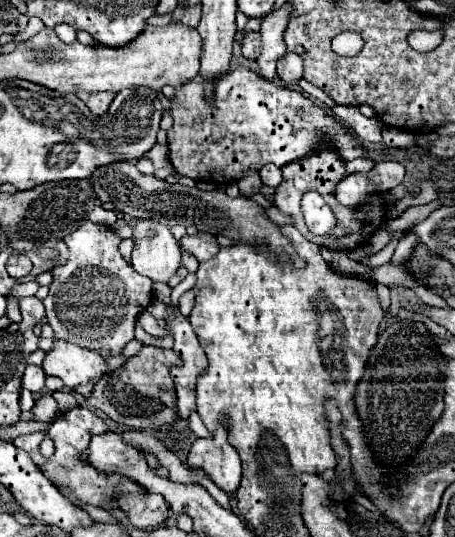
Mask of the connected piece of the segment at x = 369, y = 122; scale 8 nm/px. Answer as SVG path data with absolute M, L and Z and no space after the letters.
M334 105L332 107L332 113L336 117L340 117L362 141L368 141L368 143L380 143L382 137L380 137L380 131L382 131L382 121L378 117L364 117L358 107L352 107L352 105Z

